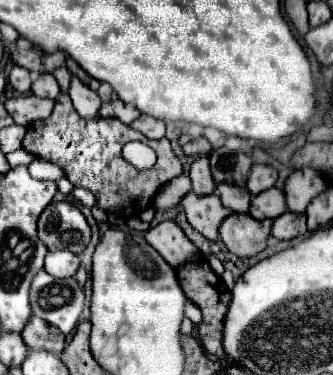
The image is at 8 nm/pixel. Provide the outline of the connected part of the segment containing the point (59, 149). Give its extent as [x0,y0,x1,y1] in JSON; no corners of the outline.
[23,95,183,219]

